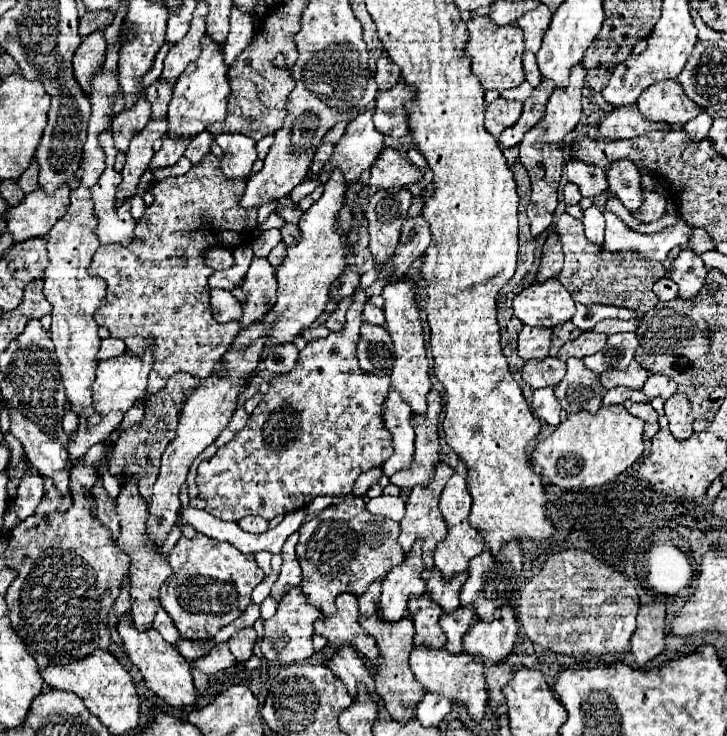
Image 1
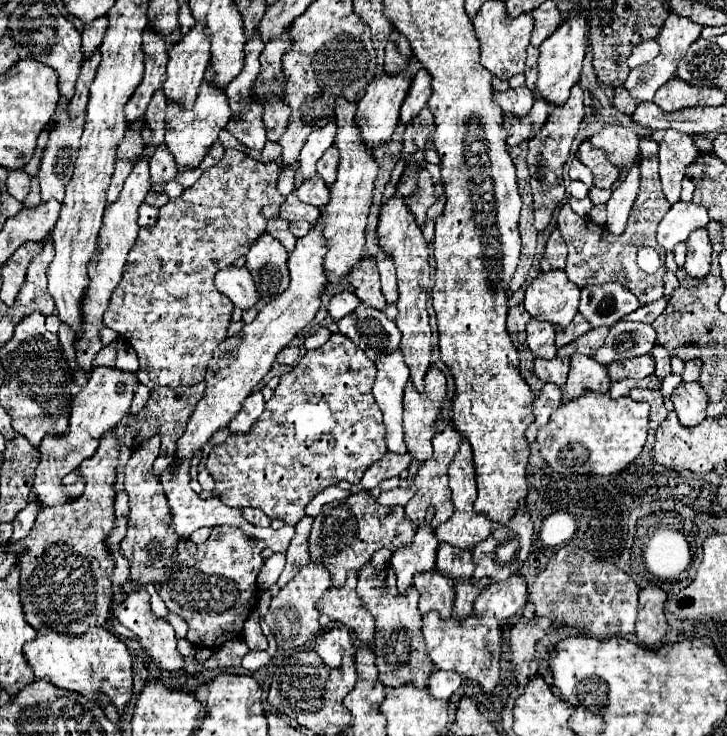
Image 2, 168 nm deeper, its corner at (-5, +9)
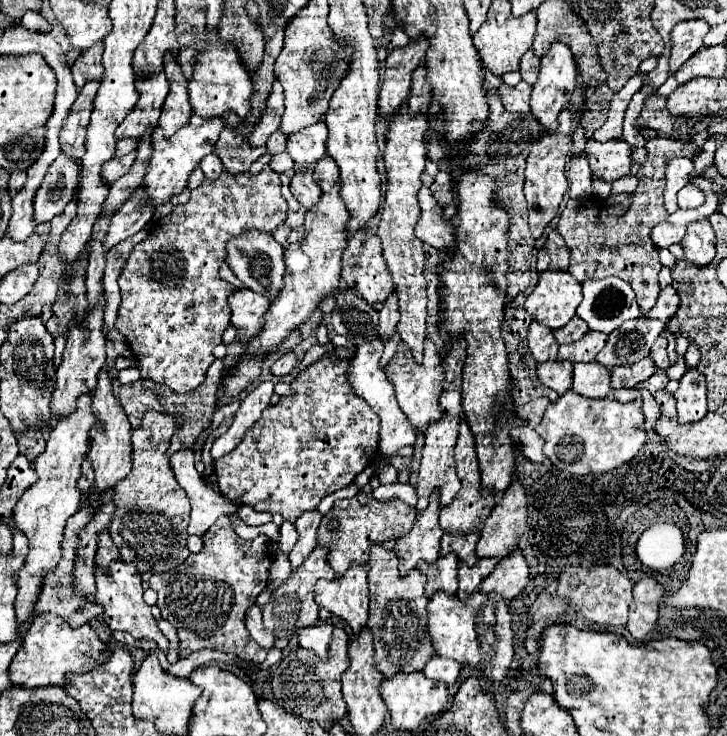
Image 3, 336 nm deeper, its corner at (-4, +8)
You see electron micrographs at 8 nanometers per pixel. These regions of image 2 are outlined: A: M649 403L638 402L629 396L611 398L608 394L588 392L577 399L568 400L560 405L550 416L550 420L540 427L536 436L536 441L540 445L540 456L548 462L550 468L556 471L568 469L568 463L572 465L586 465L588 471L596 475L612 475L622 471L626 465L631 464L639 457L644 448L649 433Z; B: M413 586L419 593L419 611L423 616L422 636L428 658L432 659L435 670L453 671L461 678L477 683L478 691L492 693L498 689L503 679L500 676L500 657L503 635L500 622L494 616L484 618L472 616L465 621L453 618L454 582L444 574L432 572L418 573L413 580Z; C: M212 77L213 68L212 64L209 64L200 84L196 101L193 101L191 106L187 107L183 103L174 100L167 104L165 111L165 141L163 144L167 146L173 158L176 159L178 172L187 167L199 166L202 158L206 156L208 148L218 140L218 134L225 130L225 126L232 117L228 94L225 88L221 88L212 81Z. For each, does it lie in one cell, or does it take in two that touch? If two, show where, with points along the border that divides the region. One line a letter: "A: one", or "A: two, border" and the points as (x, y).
A: one
B: two, border (423, 616), (427, 612), (434, 611), (443, 619), (452, 618)
C: one

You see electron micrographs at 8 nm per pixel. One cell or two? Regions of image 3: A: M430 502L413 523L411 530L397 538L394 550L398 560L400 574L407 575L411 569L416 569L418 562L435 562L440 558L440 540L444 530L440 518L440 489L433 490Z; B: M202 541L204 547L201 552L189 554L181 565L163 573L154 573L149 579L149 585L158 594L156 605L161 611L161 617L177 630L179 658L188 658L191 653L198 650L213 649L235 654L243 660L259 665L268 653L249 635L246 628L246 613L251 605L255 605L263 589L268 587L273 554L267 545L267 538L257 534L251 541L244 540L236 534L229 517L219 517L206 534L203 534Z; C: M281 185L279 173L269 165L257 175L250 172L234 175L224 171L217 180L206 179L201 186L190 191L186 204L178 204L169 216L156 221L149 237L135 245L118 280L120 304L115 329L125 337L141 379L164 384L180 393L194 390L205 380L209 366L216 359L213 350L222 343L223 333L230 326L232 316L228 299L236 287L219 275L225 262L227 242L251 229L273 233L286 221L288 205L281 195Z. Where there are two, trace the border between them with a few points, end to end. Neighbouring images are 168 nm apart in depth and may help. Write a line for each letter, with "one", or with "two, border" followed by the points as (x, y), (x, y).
A: one
B: one
C: one

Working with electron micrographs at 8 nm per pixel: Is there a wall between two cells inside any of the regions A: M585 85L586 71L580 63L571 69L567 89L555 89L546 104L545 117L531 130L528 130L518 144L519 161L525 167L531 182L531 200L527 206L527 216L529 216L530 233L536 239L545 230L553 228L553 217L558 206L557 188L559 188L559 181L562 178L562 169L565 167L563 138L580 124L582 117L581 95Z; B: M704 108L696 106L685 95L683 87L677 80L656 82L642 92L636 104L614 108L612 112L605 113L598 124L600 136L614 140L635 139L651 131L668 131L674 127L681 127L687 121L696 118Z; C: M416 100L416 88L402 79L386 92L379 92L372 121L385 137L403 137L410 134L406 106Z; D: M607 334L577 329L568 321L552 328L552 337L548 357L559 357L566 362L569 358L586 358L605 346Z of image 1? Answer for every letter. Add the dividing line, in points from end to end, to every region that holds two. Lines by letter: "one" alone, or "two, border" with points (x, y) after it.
A: one
B: two, border (636, 104), (636, 107), (645, 117), (653, 121), (666, 121), (674, 126)
C: one
D: two, border (582, 333), (569, 340), (558, 351), (558, 356)

